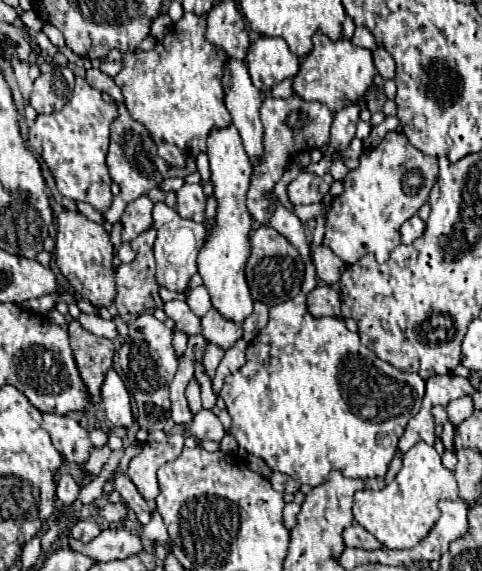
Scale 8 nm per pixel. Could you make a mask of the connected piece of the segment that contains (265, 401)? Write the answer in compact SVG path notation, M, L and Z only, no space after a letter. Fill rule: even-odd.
M272 196L272 202L276 206L272 218L270 218L270 226L276 228L284 238L288 238L300 252L304 264L306 264L306 278L304 278L304 284L302 284L302 290L296 298L284 302L284 304L276 304L270 308L270 320L268 324L260 330L260 334L248 344L248 350L246 350L246 364L230 374L226 380L224 380L224 388L220 392L220 396L224 398L226 402L226 408L232 416L232 428L230 428L230 434L236 436L236 442L240 448L244 448L248 454L254 454L254 456L260 456L274 472L282 472L282 474L288 474L292 476L294 480L298 480L300 484L308 484L308 486L318 486L322 482L328 480L328 474L332 470L340 470L344 476L348 478L380 478L386 474L388 466L390 466L390 460L394 458L396 454L396 444L398 444L398 438L404 434L404 428L408 424L408 420L412 416L416 416L416 412L420 410L420 404L422 404L422 398L424 398L424 380L418 376L418 374L412 374L412 372L402 372L398 368L394 368L392 364L380 360L374 352L370 352L366 346L362 346L360 338L358 338L358 332L350 332L346 326L344 326L344 320L342 318L314 318L310 316L308 312L308 306L306 306L306 294L316 286L316 268L312 264L312 258L310 258L310 246L306 244L306 236L304 236L304 228L302 228L302 222L298 220L298 216L294 216L292 212L288 212L282 204L278 204Z

